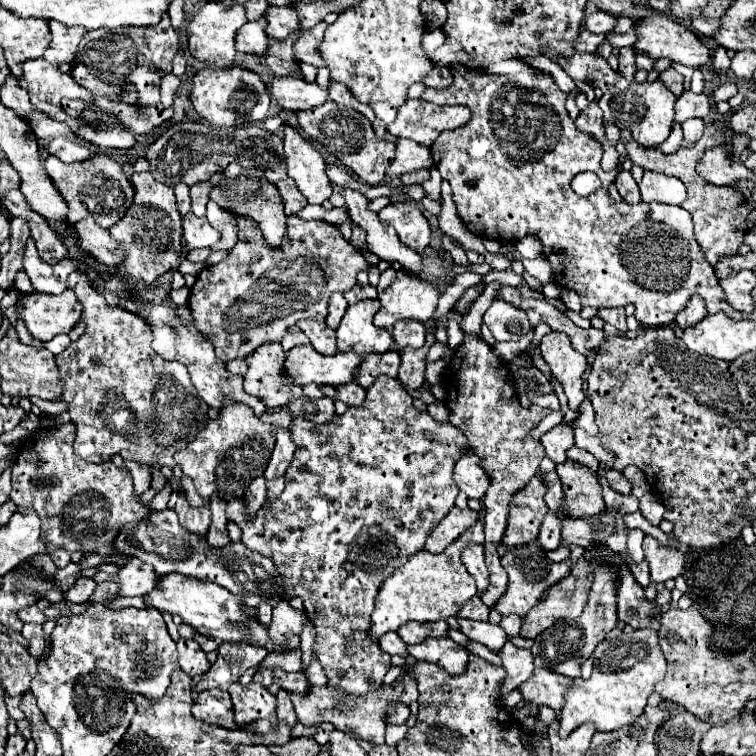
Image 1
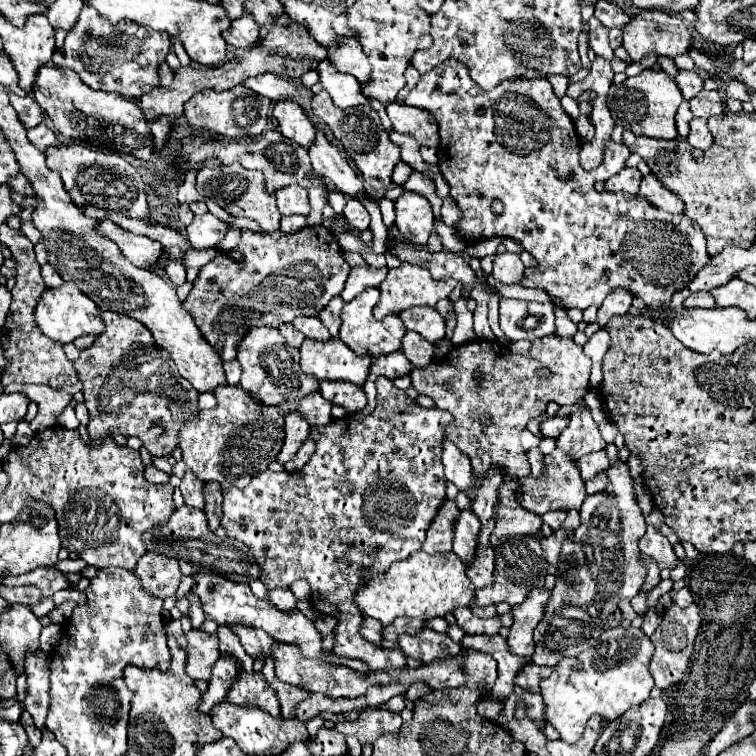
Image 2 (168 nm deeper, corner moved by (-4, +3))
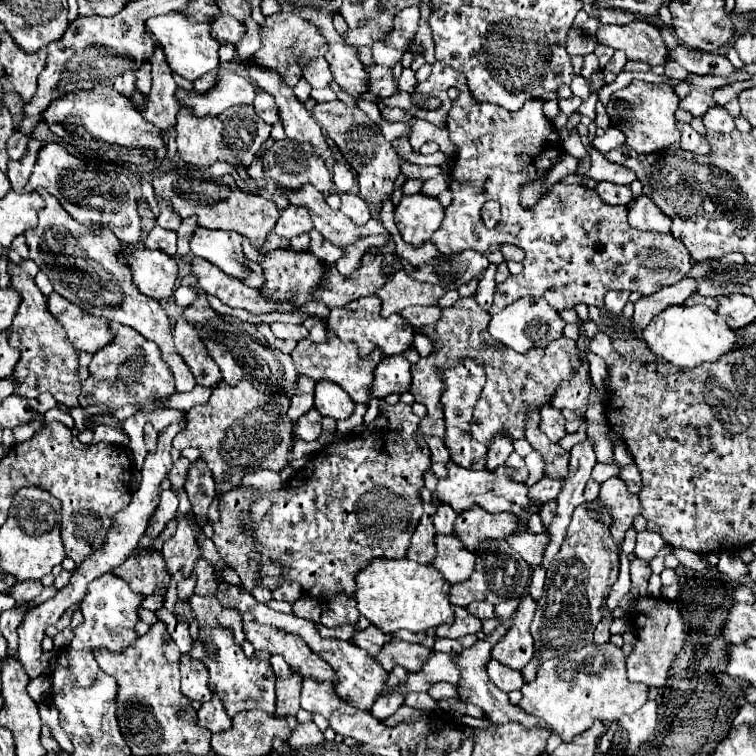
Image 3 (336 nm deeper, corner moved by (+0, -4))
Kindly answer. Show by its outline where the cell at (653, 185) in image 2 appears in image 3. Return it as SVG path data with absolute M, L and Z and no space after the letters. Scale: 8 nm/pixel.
M644 194L628 204L628 222L632 228L644 230L644 232L660 232L668 234L672 220L660 212L660 208L646 198Z

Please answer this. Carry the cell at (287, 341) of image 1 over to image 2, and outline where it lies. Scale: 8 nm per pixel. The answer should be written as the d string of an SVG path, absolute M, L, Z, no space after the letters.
M284 323L284 325L280 325L280 327L278 327L278 331L282 333L282 337L284 337L292 347L300 347L300 345L302 345L302 341L306 339L306 335L304 335L304 333L300 333L292 323Z

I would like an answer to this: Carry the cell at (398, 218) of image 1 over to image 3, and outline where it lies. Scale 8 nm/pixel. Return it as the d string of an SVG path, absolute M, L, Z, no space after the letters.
M412 194L404 196L396 206L396 226L402 240L412 246L422 246L440 228L444 208L436 196Z

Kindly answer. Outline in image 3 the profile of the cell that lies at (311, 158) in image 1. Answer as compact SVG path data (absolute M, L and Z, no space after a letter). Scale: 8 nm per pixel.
M256 90L256 98L252 102L254 112L266 122L266 124L274 124L278 120L278 108L274 108L274 98L262 90Z

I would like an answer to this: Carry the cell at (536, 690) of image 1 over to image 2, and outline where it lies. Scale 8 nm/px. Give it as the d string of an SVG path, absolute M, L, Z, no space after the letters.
M530 663L526 665L526 669L522 669L522 673L518 673L516 685L520 685L528 693L540 693L540 681L542 681L542 669Z

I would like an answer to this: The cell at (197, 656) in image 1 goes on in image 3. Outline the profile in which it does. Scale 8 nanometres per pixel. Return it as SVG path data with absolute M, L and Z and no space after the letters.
M182 654L180 666L182 666L182 694L188 700L208 702L212 698L212 692L208 688L206 666L202 662L190 660L188 654Z

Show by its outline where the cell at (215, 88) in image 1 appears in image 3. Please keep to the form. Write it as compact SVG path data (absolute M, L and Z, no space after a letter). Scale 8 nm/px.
M238 106L228 108L222 112L222 116L206 116L206 118L194 118L186 108L180 108L178 122L176 122L176 146L178 156L188 166L212 166L214 162L228 162L232 166L242 164L248 168L252 160L256 158L262 144L270 138L270 126L264 120L258 120L258 114L252 112L250 106Z

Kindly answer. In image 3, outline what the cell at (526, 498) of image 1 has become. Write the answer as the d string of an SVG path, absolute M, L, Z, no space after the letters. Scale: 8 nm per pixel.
M470 508L458 514L458 520L454 522L454 536L468 550L474 550L482 540L504 538L506 534L516 530L518 530L518 518L512 512L490 514L482 508Z

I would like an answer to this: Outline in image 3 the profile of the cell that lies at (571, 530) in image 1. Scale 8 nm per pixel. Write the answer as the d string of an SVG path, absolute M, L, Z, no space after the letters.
M518 532L506 536L506 542L514 552L522 556L524 562L528 562L532 568L538 566L538 560L542 560L542 548L546 546L546 534L532 534L532 532Z

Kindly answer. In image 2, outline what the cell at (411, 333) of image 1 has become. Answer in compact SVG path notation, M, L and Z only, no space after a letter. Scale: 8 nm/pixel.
M430 307L430 309L406 309L400 313L400 319L404 321L408 331L420 333L430 343L436 343L436 341L444 339L444 335L446 335L446 323L434 307Z

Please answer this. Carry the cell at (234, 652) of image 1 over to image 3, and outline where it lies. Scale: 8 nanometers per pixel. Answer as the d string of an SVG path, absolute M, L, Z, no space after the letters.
M214 696L208 704L202 704L198 714L196 714L196 720L202 728L210 730L210 734L218 734L218 732L224 732L224 730L230 730L232 726L232 720L228 718L222 702L218 700L218 696Z

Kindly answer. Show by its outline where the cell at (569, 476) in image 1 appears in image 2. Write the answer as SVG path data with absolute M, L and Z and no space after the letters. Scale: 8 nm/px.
M554 449L550 455L544 457L544 461L546 461L546 473L544 473L542 481L534 479L532 475L518 479L522 485L522 497L520 497L522 507L526 507L534 513L540 513L540 515L544 515L548 511L570 511L570 509L580 511L580 507L586 499L586 489L584 489L584 481L580 477L576 461L562 449Z

